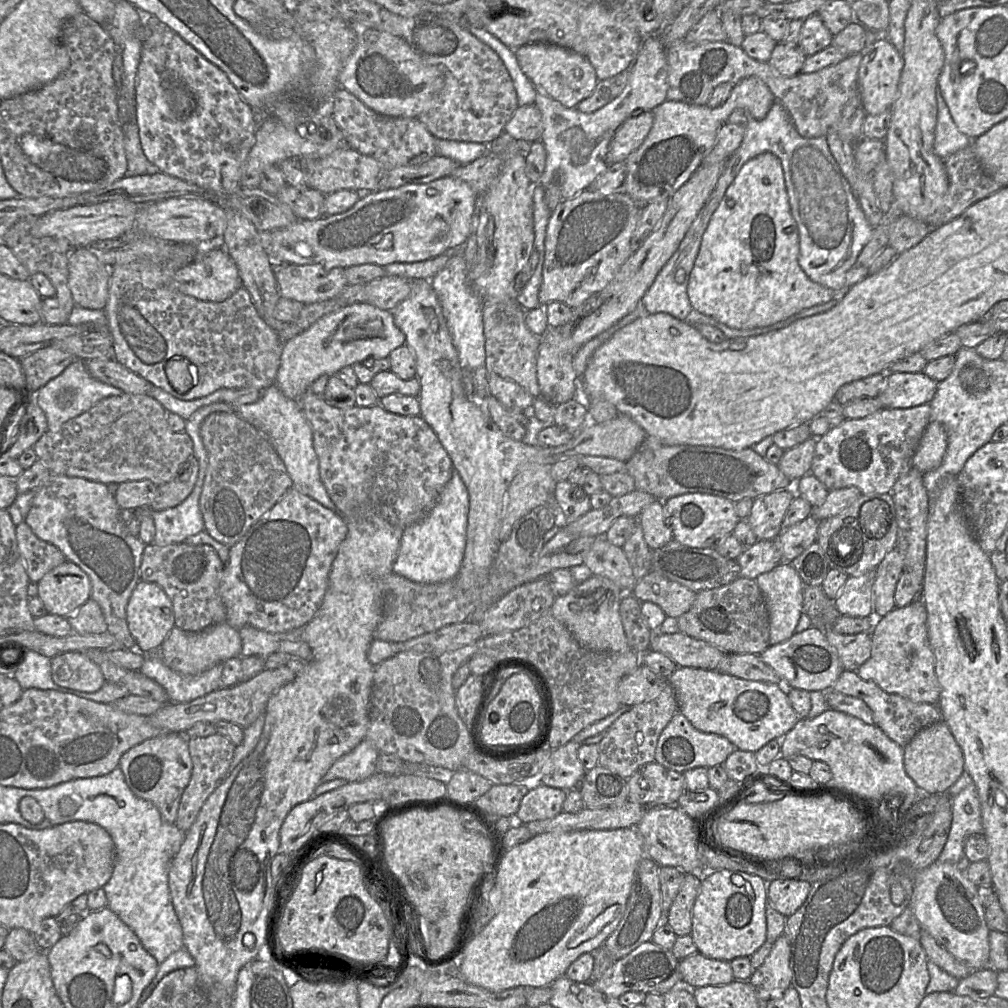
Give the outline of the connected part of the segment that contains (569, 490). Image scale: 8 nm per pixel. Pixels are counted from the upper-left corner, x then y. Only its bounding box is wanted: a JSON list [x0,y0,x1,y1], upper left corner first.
[554,480,591,521]

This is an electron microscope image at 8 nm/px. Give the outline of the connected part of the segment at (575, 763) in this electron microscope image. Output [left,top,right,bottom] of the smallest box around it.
[541,740,587,790]

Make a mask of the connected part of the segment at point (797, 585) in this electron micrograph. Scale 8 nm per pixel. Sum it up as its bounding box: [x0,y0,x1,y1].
[755,562,804,645]

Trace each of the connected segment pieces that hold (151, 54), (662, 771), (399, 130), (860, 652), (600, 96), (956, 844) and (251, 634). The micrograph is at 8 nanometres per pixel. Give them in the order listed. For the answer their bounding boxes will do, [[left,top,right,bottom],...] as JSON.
[[136,23,258,195],[627,761,687,807],[332,88,437,169],[825,630,872,671],[576,70,629,113],[938,784,982,864],[239,626,281,659]]

